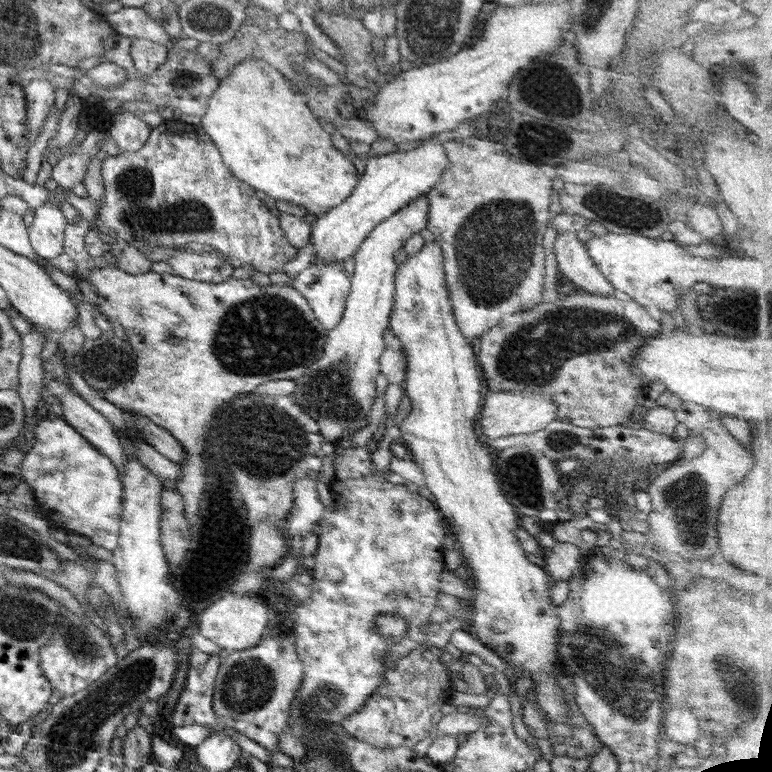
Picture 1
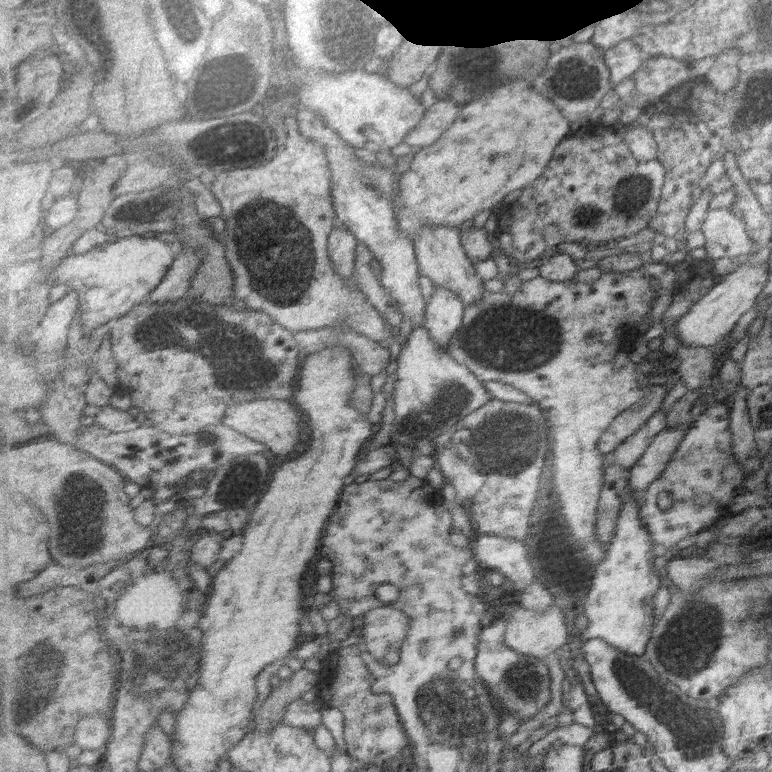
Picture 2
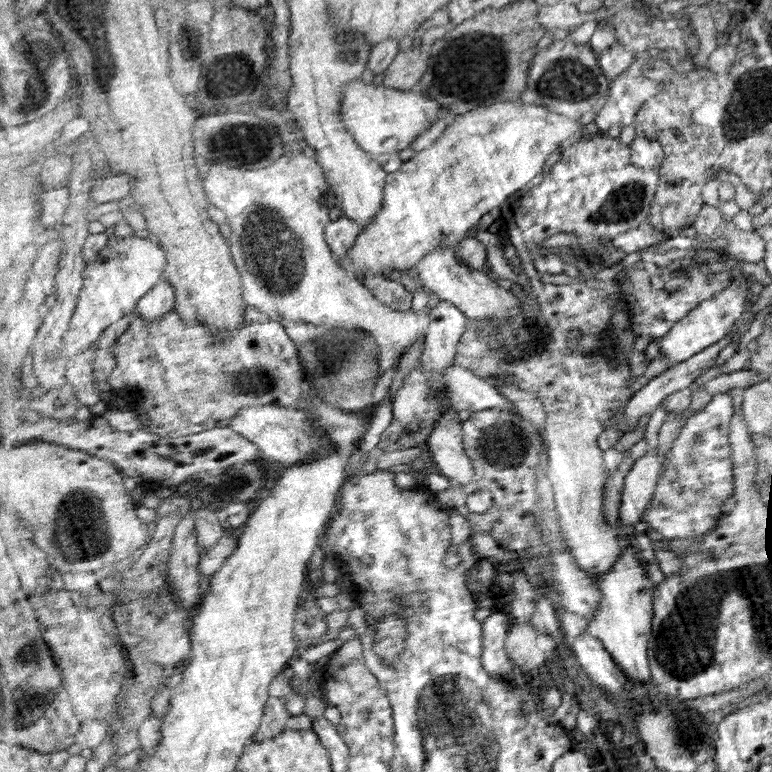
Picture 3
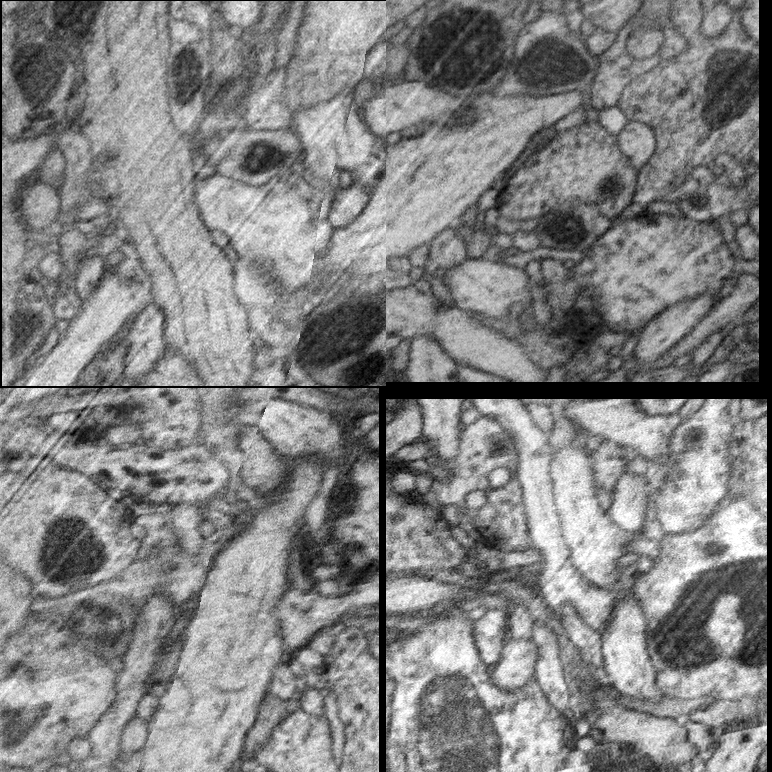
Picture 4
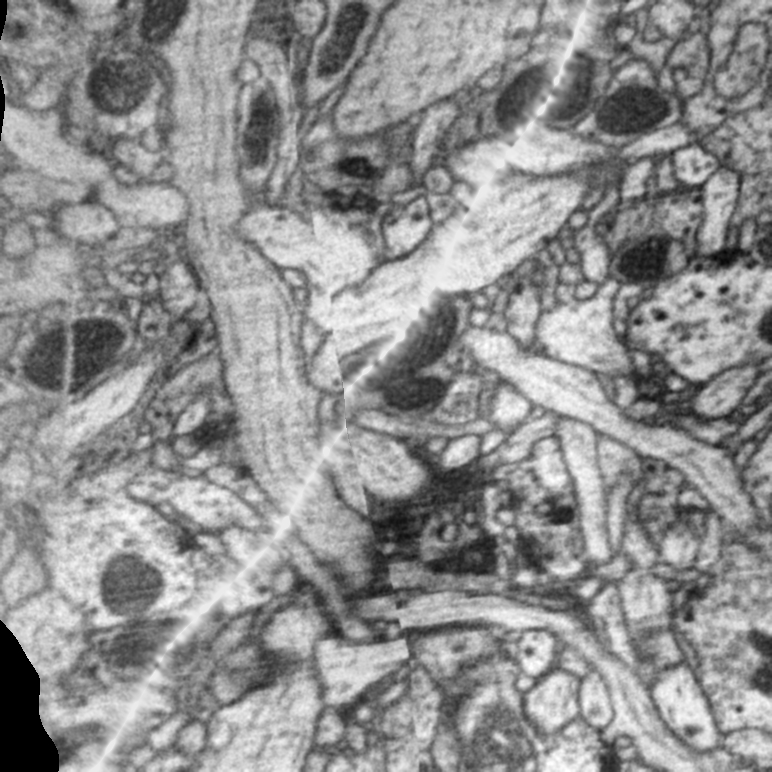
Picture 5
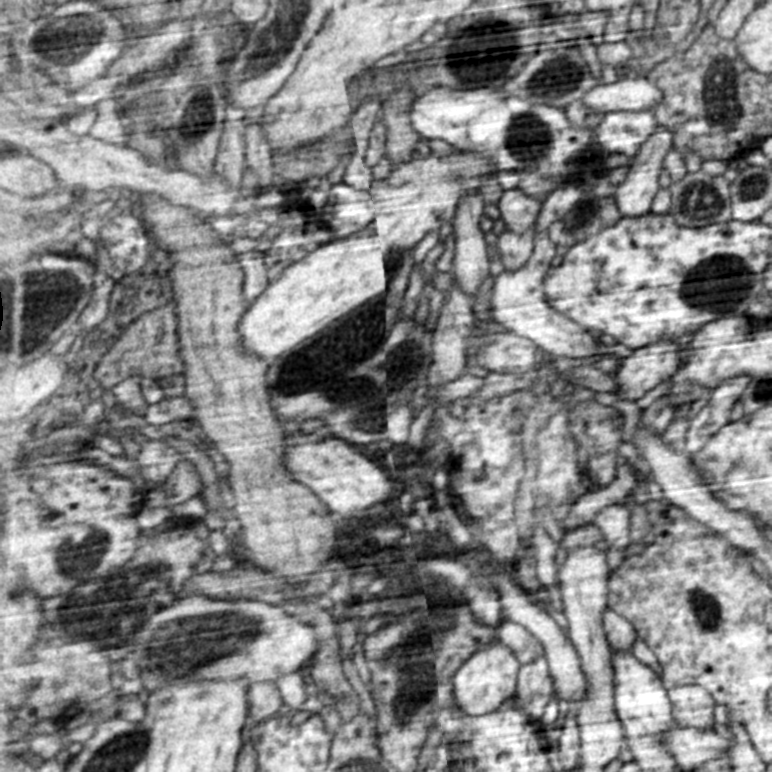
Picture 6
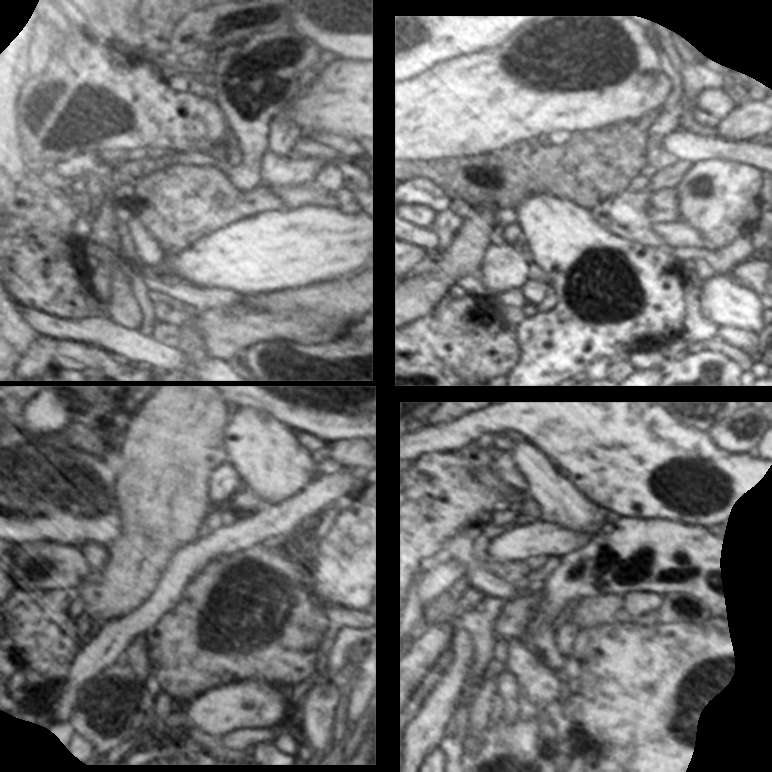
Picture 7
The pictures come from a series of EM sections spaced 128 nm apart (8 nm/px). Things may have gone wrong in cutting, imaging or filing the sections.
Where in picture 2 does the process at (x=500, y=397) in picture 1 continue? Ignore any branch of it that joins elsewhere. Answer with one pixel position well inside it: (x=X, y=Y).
(x=275, y=423)

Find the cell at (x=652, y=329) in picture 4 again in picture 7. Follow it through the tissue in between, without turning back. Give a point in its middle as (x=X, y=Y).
(x=526, y=542)

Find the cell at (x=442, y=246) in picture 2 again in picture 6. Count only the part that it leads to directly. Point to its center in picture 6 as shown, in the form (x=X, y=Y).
(x=518, y=303)

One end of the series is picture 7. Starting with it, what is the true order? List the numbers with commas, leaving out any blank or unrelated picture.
7, 6, 5, 4, 3, 2, 1

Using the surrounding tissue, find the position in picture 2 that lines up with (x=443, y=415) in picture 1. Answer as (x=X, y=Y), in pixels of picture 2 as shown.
(x=328, y=415)

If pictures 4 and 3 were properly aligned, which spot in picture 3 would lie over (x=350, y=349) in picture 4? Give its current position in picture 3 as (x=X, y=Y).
(x=344, y=363)

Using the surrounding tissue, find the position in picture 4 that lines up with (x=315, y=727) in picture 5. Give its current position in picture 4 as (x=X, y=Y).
(x=262, y=680)

